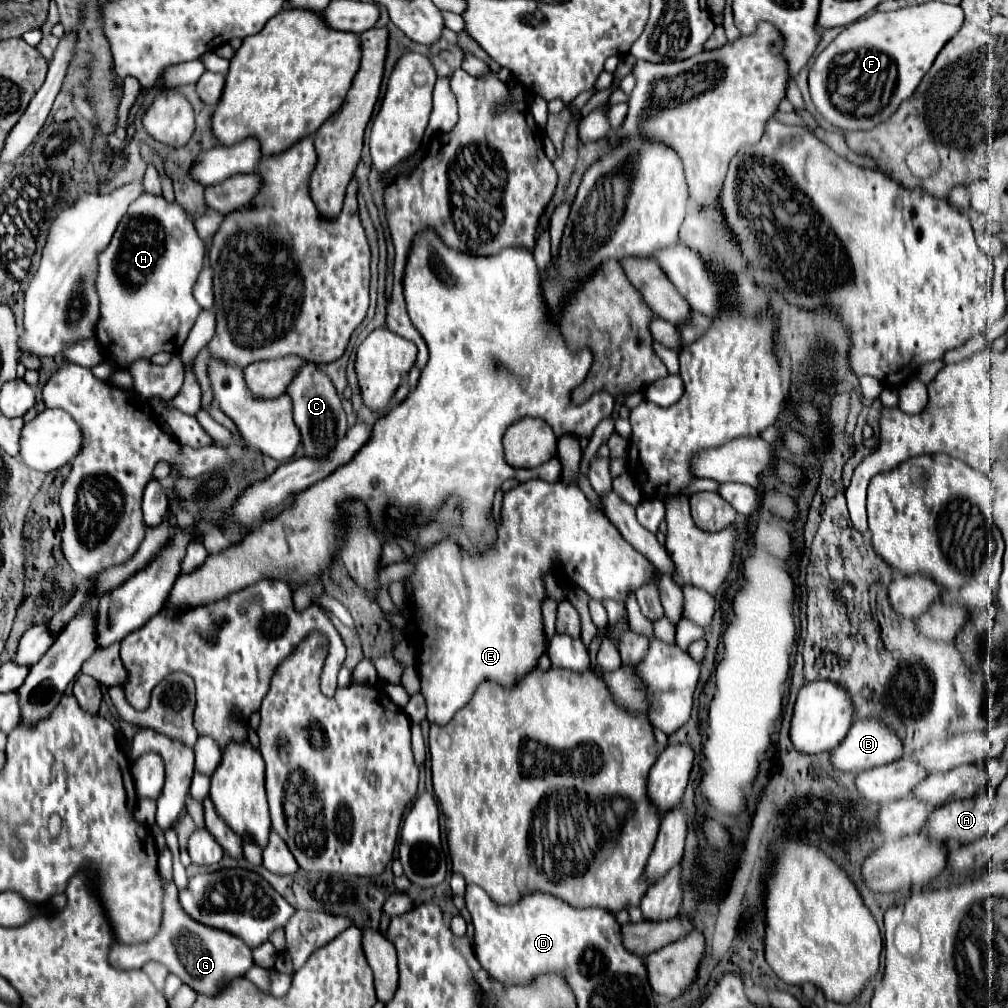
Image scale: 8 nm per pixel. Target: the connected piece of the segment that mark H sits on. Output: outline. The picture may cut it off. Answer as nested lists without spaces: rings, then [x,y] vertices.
[[[159,194],[139,196],[119,222],[111,244],[103,250],[103,254],[99,254],[97,292],[101,298],[101,318],[97,324],[97,340],[103,352],[115,356],[123,368],[129,368],[131,360],[137,360],[139,356],[151,358],[157,352],[179,354],[189,330],[203,312],[193,296],[193,286],[203,268],[203,258],[205,244],[179,202],[167,202]]]

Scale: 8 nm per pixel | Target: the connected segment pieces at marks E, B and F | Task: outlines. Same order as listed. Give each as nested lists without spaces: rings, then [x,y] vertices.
[[[527,480],[523,484],[519,484],[517,488],[505,492],[503,496],[503,510],[501,510],[501,526],[497,528],[497,546],[493,550],[489,550],[487,554],[483,554],[481,558],[469,558],[467,554],[459,552],[455,542],[451,540],[441,540],[439,544],[435,544],[429,552],[425,552],[417,566],[415,566],[415,574],[411,576],[413,580],[413,609],[410,622],[406,626],[406,635],[409,637],[412,645],[415,648],[417,660],[417,672],[419,672],[419,680],[421,680],[421,692],[425,696],[425,702],[427,702],[427,720],[429,722],[435,722],[435,724],[447,724],[447,720],[453,718],[453,714],[463,708],[463,704],[467,704],[467,700],[471,698],[471,694],[475,692],[475,686],[479,686],[483,680],[491,678],[491,680],[497,680],[499,684],[505,684],[505,686],[511,686],[515,684],[515,680],[519,680],[523,674],[527,674],[533,666],[537,666],[537,658],[545,652],[545,636],[543,636],[543,620],[541,620],[541,602],[545,600],[545,588],[541,584],[541,574],[545,570],[551,568],[551,562],[553,560],[559,560],[565,574],[569,576],[571,582],[579,584],[591,598],[595,600],[603,600],[603,598],[613,598],[617,602],[625,602],[627,598],[627,592],[629,590],[637,590],[641,584],[645,584],[649,578],[651,578],[651,572],[653,572],[653,564],[649,564],[649,560],[639,554],[629,542],[623,540],[623,536],[617,532],[617,528],[601,514],[597,512],[589,500],[585,498],[585,494],[581,492],[581,488],[577,484],[563,484],[563,480],[559,482],[545,482],[545,480]]]
[[[855,720],[849,734],[845,736],[845,740],[831,750],[831,766],[839,772],[861,772],[867,768],[875,768],[879,764],[889,764],[899,760],[901,756],[901,742],[895,736],[895,732],[891,732],[889,728],[885,728],[881,722],[877,720]]]
[[[927,2],[893,12],[875,12],[845,26],[809,68],[809,92],[817,112],[839,130],[869,130],[879,122],[885,122],[899,104],[915,92],[943,44],[959,30],[961,24],[963,10],[959,6]]]

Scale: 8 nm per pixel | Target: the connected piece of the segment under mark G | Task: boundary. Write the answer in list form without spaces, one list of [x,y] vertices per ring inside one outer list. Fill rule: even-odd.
[[[165,846],[163,854],[159,856],[159,870],[161,876],[165,878],[163,890],[165,890],[165,918],[163,918],[163,928],[159,930],[159,936],[155,940],[149,940],[147,944],[113,944],[109,950],[109,964],[117,970],[131,970],[131,968],[141,968],[147,960],[159,960],[169,968],[169,972],[177,974],[185,984],[195,988],[197,992],[217,992],[235,976],[243,976],[249,966],[251,966],[251,948],[237,936],[217,930],[211,926],[205,926],[183,910],[179,904],[179,890],[173,884],[171,876],[171,864],[173,864],[172,854]]]

